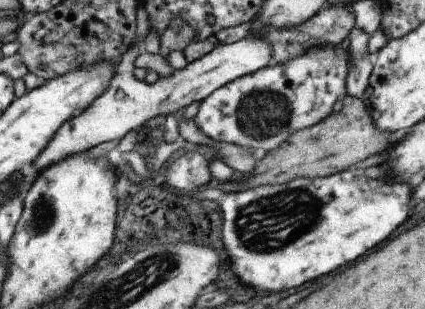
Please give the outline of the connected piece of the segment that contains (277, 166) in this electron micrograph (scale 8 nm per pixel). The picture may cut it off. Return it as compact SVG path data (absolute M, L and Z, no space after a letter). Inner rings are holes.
M345 93L339 113L331 114L326 121L322 120L314 126L295 131L279 149L261 152L253 172L240 175L229 189L238 192L258 186L287 184L294 178L324 177L338 173L369 155L384 153L390 146L386 143L387 135L373 126L361 99Z

